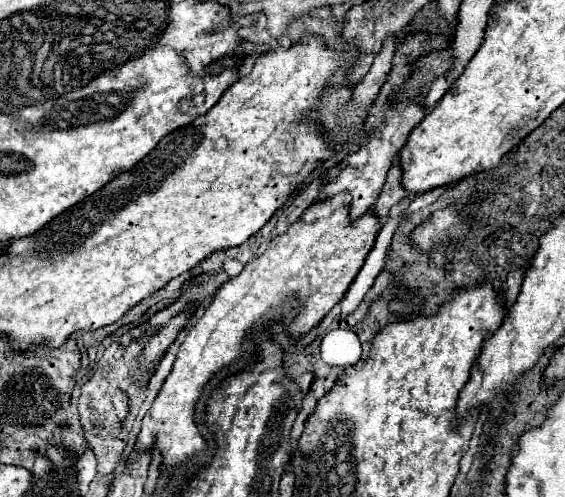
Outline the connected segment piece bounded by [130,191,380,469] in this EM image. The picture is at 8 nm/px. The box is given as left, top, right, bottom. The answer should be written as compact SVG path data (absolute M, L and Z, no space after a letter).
M344 191L310 205L300 219L286 229L286 233L276 235L266 245L264 255L252 259L244 265L240 275L228 279L182 341L170 375L142 419L142 431L130 459L140 449L160 449L162 465L174 469L188 455L204 451L206 443L194 425L194 405L202 387L216 371L220 371L220 367L238 361L240 345L248 331L268 317L270 311L278 309L278 305L284 305L290 295L298 293L298 301L304 309L296 311L296 319L288 327L288 333L300 337L314 329L326 313L344 299L350 283L362 269L378 231L380 217L374 209L368 209L356 221L350 219L350 193Z

